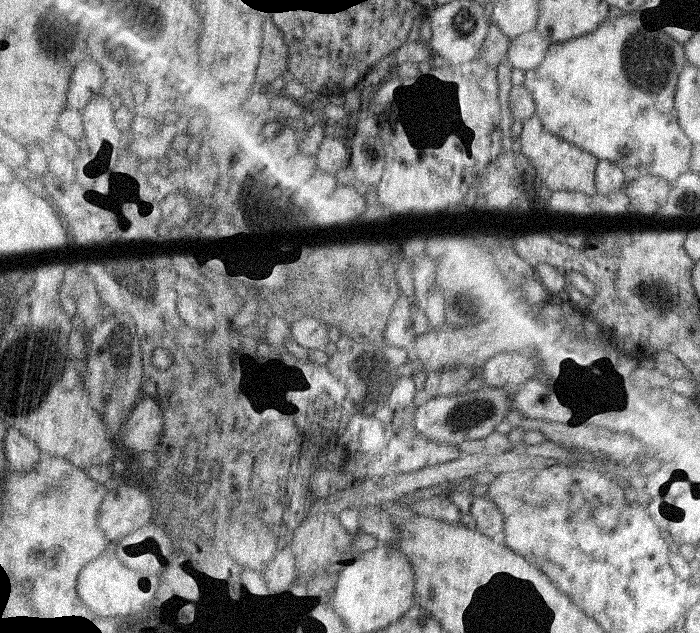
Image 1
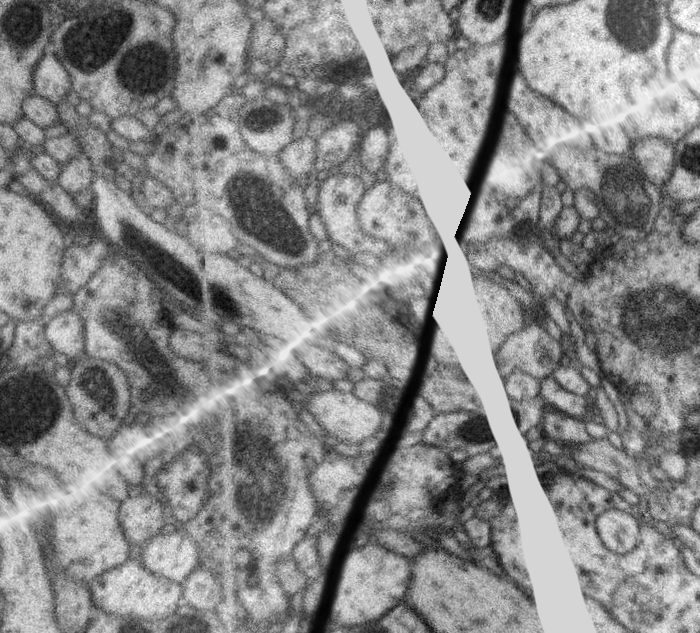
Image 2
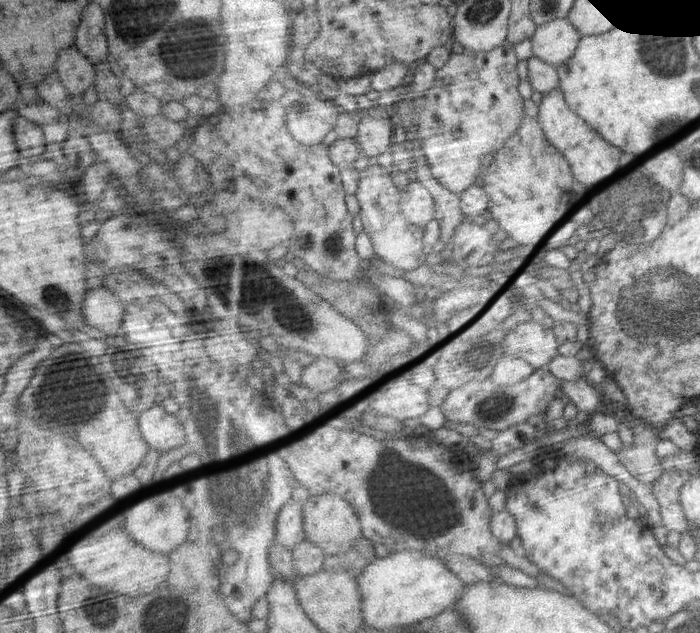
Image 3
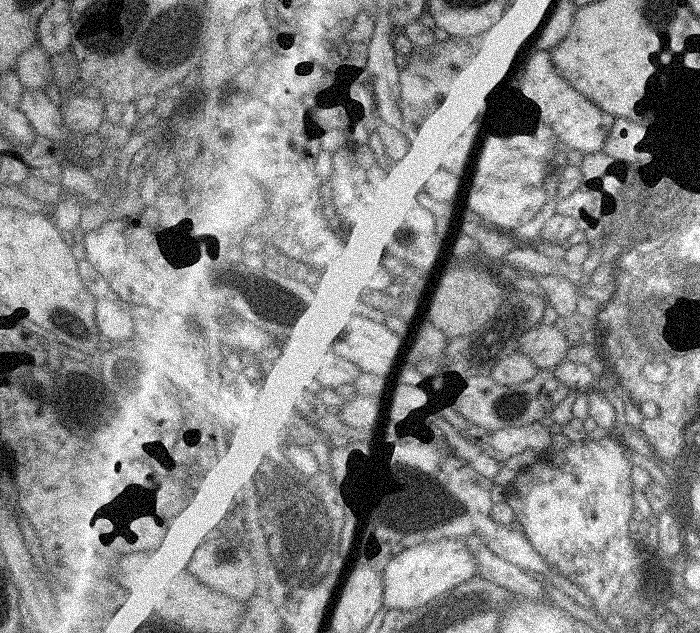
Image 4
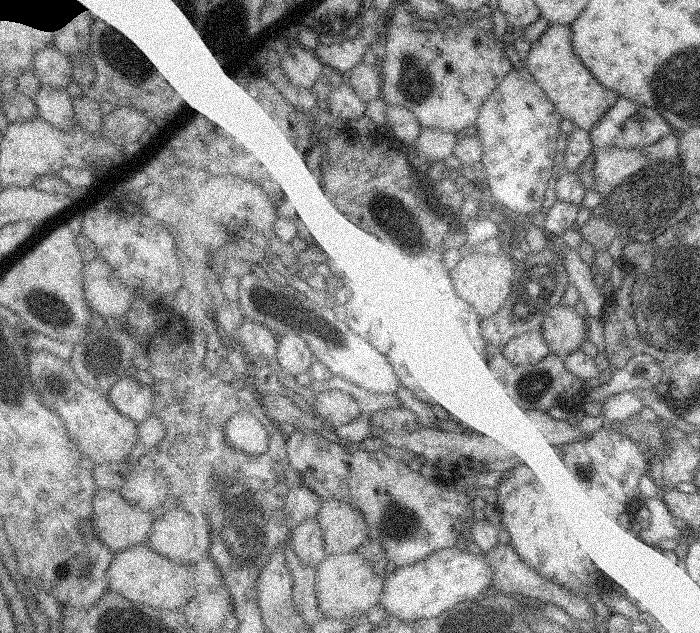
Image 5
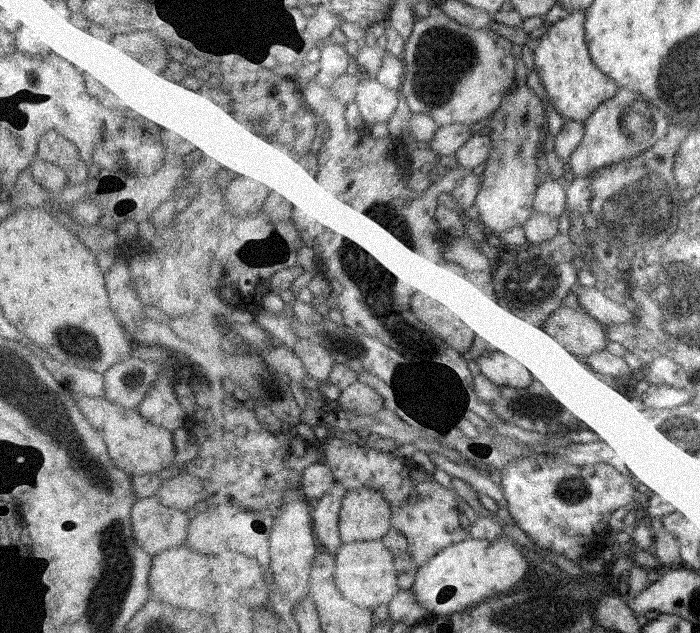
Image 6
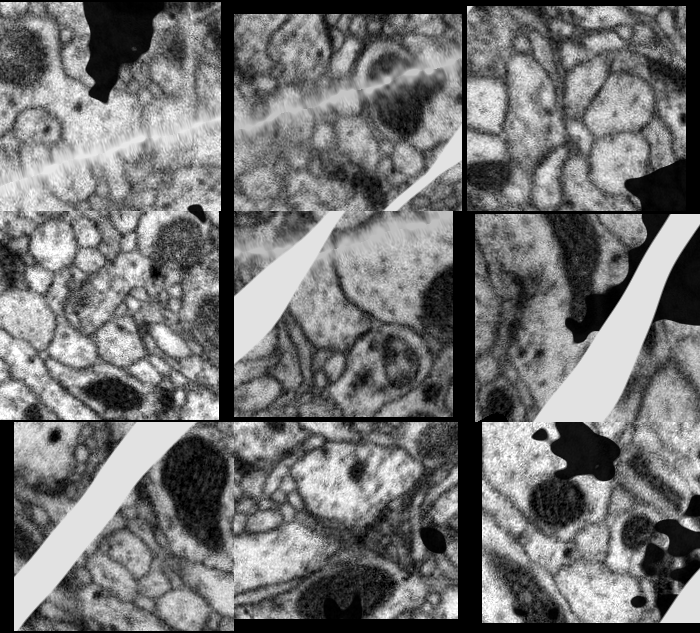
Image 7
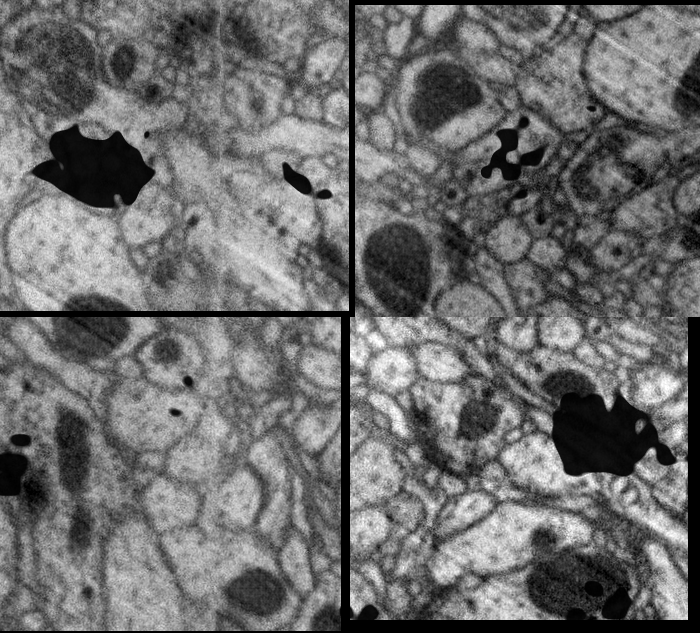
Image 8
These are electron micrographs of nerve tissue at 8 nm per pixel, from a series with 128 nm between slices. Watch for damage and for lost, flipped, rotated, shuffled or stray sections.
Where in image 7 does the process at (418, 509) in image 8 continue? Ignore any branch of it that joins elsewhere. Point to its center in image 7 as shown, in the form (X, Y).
(663, 159)

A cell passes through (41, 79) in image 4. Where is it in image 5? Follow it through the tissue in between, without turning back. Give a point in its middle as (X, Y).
(52, 69)

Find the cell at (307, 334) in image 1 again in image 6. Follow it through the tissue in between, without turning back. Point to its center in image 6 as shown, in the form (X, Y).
(319, 360)

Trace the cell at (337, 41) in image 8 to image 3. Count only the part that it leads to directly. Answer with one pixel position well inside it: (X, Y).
(314, 116)

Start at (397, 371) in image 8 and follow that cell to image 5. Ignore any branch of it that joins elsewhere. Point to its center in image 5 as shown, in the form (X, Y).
(335, 408)

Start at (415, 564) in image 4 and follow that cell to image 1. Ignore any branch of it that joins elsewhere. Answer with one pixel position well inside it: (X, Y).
(375, 590)

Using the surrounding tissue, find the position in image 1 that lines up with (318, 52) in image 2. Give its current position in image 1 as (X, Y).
(323, 62)

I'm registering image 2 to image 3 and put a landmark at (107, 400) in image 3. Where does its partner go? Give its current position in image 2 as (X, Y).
(75, 416)

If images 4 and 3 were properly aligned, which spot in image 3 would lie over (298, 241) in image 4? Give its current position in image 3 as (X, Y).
(328, 260)

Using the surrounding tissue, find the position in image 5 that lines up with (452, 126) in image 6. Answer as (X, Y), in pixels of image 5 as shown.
(447, 128)

